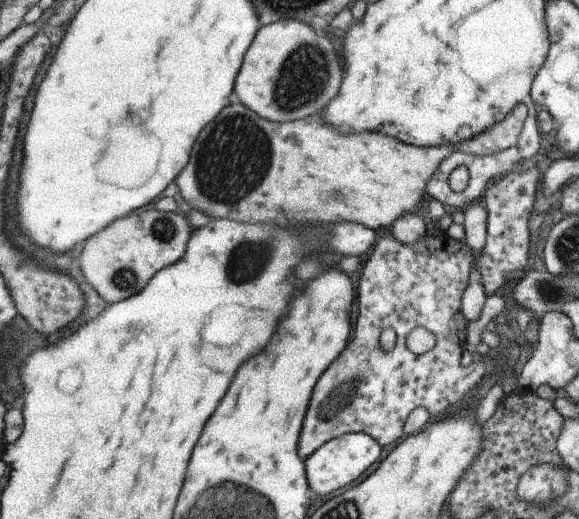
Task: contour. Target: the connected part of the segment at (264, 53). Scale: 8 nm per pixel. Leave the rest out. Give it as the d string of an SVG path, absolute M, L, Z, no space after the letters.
M285 19L261 26L245 65L241 65L241 77L237 77L237 99L240 103L267 121L295 121L313 115L335 97L341 65L331 43L325 37L317 37L311 25L297 19Z

